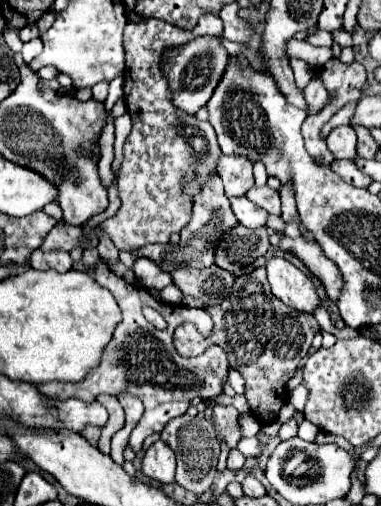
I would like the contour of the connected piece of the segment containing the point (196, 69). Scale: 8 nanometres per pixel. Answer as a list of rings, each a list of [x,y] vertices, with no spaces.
[[[195,37],[193,41],[181,47],[165,49],[161,73],[169,81],[169,89],[173,93],[173,105],[179,111],[195,115],[209,101],[215,85],[219,83],[219,77],[223,75],[223,65],[227,65],[227,59],[229,55],[219,45],[217,37]]]

